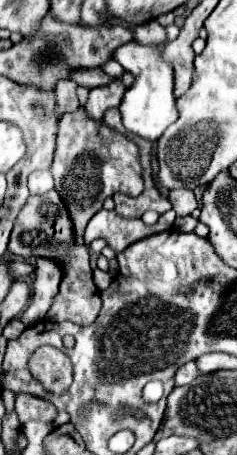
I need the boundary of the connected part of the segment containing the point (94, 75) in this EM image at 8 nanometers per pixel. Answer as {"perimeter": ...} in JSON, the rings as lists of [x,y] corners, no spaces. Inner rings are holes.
{"perimeter":[[[80,69],[78,73],[72,73],[72,81],[76,81],[82,87],[88,89],[96,89],[96,87],[104,87],[110,85],[112,81],[116,81],[116,77],[110,77],[108,73],[104,73],[102,69]]]}

